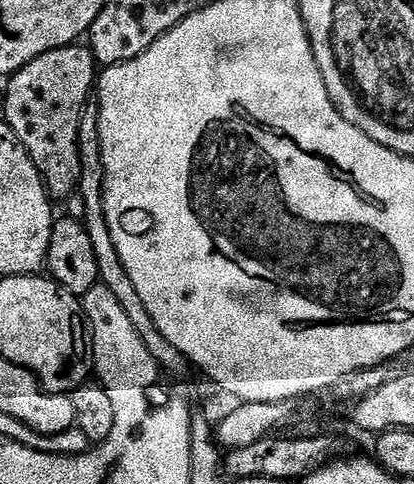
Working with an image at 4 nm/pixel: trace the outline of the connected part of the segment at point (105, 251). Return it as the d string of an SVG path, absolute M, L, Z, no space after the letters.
M93 100L85 103L79 120L79 180L75 194L76 197L81 197L81 206L85 209L83 221L87 228L87 236L91 236L91 248L95 248L95 260L99 260L100 285L111 288L115 300L119 300L120 306L123 307L123 312L127 312L127 317L130 318L131 325L135 327L135 332L139 332L139 340L143 340L143 344L147 344L147 352L151 352L151 356L155 356L162 371L170 379L183 377L188 370L191 370L191 364L183 356L183 352L179 352L179 348L175 348L171 344L171 340L167 340L167 336L163 336L163 332L159 332L159 328L155 328L155 320L151 320L151 312L147 312L147 304L143 304L139 292L135 289L135 284L131 284L131 276L127 276L127 268L123 268L123 260L119 260L115 240L111 240L111 228L107 228L105 169L103 168L101 141L99 140L99 107Z

